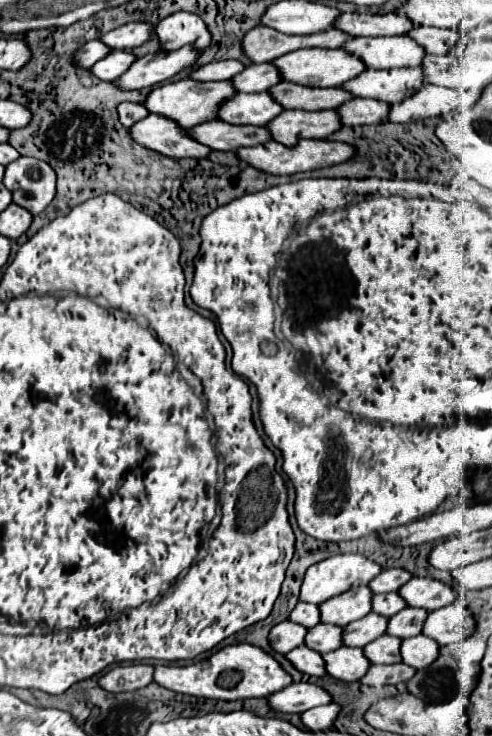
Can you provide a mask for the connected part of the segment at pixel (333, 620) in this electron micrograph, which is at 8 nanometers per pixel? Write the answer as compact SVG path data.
M367 586L343 592L341 596L329 598L319 606L321 622L323 624L335 624L335 626L347 626L353 620L359 620L371 612L371 598Z

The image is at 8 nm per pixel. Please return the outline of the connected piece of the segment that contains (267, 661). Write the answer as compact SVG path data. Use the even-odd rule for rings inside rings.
M231 644L215 652L211 658L189 664L189 666L155 666L155 682L167 690L189 694L195 698L213 700L245 700L245 698L267 698L277 690L291 684L291 676L257 646Z

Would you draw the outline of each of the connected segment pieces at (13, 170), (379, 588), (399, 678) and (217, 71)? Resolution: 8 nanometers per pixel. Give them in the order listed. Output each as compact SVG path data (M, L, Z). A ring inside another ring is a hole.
M29 156L7 164L3 184L13 194L13 202L33 216L43 212L55 196L53 168L43 160Z
M391 568L391 570L383 570L379 576L375 576L369 582L369 588L373 594L381 594L381 592L397 592L405 582L409 582L411 574L407 570L401 568Z
M393 664L393 666L371 666L367 674L359 680L367 686L385 686L385 684L399 684L407 682L413 676L413 668L407 668L407 664Z
M221 60L221 62L211 62L205 66L199 66L189 74L191 80L197 82L219 82L219 80L229 80L237 72L243 70L243 64L237 60Z

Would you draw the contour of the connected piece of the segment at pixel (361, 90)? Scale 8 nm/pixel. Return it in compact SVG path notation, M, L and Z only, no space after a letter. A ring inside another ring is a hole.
M395 68L395 70L363 70L359 76L341 84L353 98L373 98L387 104L397 104L413 96L423 86L421 68Z

